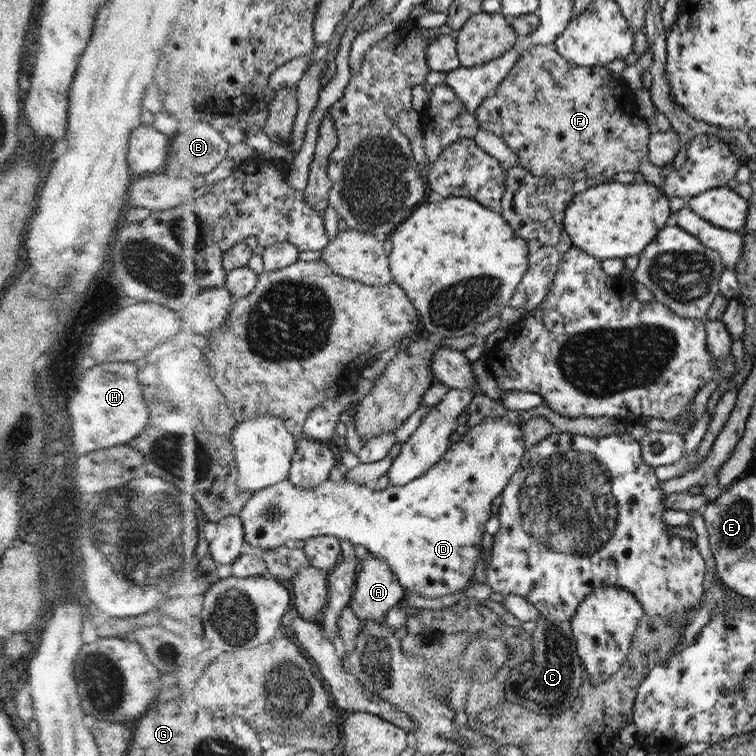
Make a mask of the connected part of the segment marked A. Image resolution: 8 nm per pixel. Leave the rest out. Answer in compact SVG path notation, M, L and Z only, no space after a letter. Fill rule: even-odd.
M370 554L361 560L358 581L351 608L362 620L382 622L392 609L398 607L408 595L408 590L396 577L388 560Z

